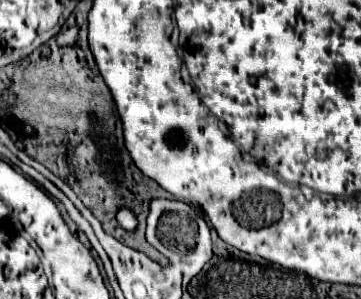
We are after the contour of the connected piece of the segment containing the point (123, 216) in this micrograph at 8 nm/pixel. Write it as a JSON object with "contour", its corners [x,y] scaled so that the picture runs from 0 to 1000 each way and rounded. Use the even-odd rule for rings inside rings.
{"contour":[[[332,699],[321,726],[327,726],[327,746],[332,746],[349,773],[377,766],[377,753],[382,753],[382,739],[377,739],[377,726],[371,726],[371,712],[366,712],[360,699]]]}

